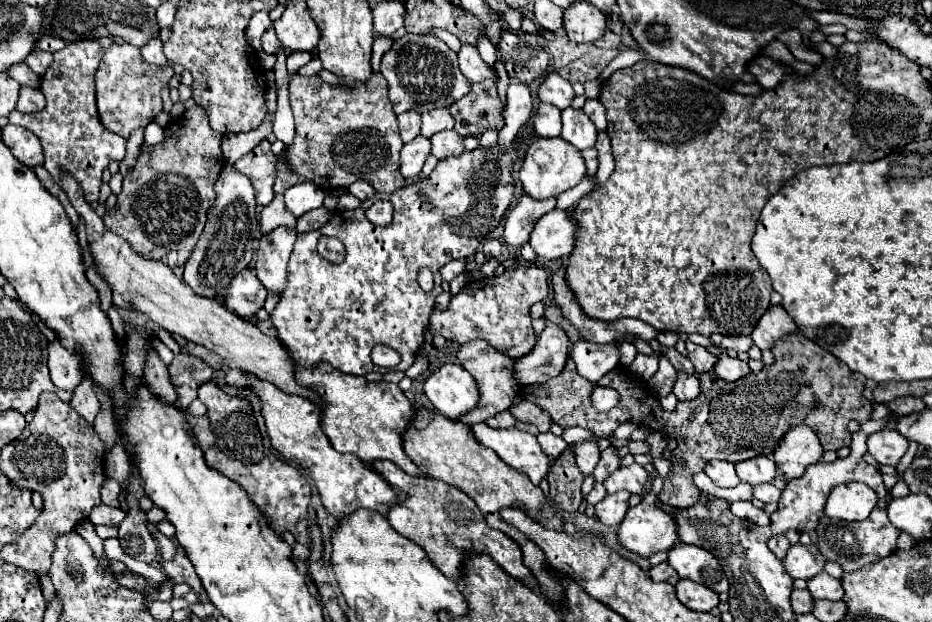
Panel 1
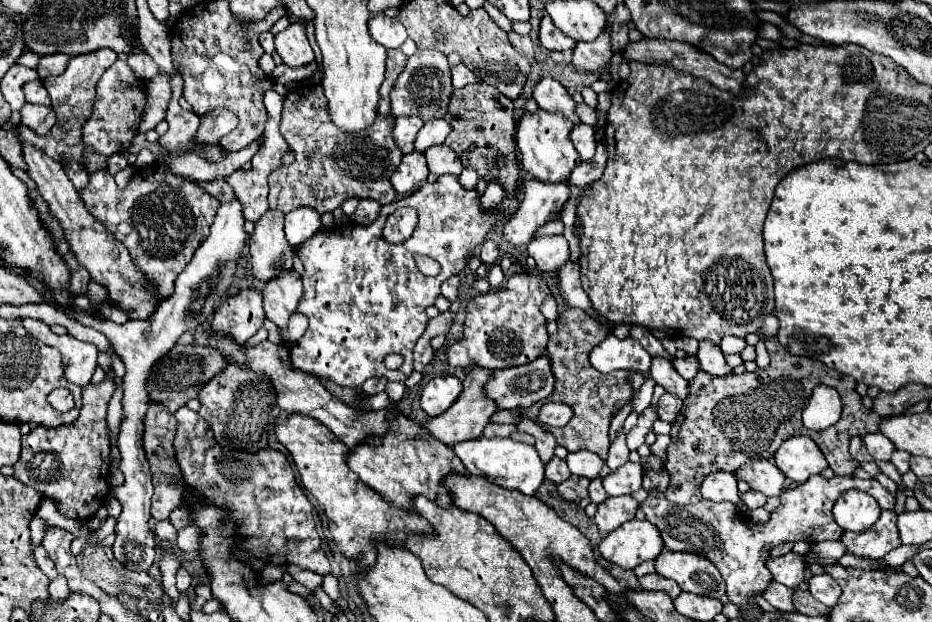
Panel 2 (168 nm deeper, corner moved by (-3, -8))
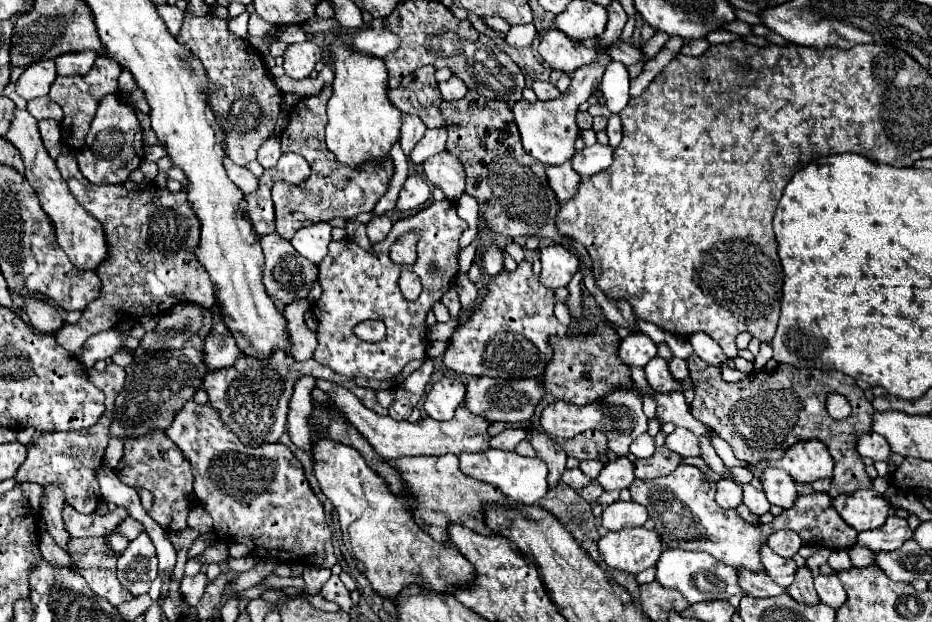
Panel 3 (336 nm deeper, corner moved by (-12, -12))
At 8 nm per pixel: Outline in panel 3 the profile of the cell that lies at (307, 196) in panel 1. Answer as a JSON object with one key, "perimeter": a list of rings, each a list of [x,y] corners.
{"perimeter":[[[328,222],[310,224],[308,228],[300,228],[300,232],[296,232],[296,236],[292,238],[292,246],[304,258],[312,260],[312,264],[318,264],[328,252],[328,244],[332,240],[330,230],[332,230],[332,226]]]}

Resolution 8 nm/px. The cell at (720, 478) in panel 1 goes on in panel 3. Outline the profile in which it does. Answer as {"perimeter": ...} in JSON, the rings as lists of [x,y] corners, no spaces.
{"perimeter":[[[724,478],[716,484],[716,502],[722,506],[722,508],[736,508],[738,504],[742,504],[742,488]]]}

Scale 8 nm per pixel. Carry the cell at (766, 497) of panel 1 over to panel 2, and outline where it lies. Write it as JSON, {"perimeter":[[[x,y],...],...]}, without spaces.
{"perimeter":[[[749,490],[749,492],[741,494],[741,500],[749,510],[755,510],[755,508],[759,508],[759,506],[763,506],[767,502],[767,498],[761,492],[755,492],[755,490]]]}

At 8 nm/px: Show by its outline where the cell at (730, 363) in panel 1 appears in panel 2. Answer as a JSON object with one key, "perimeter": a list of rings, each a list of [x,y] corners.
{"perimeter":[[[701,340],[699,342],[699,350],[697,350],[697,360],[701,370],[713,374],[713,376],[729,376],[731,368],[727,366],[723,352],[719,350],[719,346],[711,344],[711,340]]]}

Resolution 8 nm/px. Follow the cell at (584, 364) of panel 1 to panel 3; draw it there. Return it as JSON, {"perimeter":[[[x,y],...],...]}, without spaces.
{"perimeter":[[[630,334],[620,342],[618,358],[626,366],[644,368],[644,364],[648,364],[648,360],[656,356],[656,350],[656,344],[646,334]]]}

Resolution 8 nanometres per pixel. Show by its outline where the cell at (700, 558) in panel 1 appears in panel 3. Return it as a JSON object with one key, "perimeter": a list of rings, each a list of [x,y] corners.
{"perimeter":[[[664,550],[656,562],[656,580],[666,588],[682,592],[690,604],[710,602],[710,600],[730,600],[732,596],[740,596],[740,584],[736,584],[736,572],[704,552]]]}

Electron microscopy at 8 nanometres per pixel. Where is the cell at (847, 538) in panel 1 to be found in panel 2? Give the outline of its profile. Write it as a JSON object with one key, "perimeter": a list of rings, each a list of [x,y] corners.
{"perimeter":[[[883,510],[879,520],[863,532],[845,532],[841,542],[851,554],[861,554],[871,560],[881,560],[887,552],[901,546],[897,530],[897,514],[893,510]]]}

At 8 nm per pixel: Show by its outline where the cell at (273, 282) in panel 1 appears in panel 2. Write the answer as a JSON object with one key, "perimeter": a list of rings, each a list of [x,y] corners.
{"perimeter":[[[289,270],[287,276],[279,276],[279,280],[271,280],[271,284],[265,284],[263,290],[265,318],[275,322],[279,330],[285,330],[291,314],[297,310],[301,296],[303,286],[295,270]]]}

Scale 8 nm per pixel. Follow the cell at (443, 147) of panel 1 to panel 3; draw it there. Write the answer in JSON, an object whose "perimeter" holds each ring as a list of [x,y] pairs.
{"perimeter":[[[440,152],[436,156],[430,156],[424,164],[424,174],[426,180],[432,182],[434,186],[440,186],[444,190],[444,196],[450,202],[456,202],[462,192],[464,192],[464,166],[460,164],[460,160],[456,160],[456,156],[452,156],[450,152]]]}

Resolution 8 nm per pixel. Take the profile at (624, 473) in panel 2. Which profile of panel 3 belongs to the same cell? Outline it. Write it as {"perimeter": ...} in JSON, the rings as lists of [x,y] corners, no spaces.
{"perimeter":[[[624,456],[618,458],[616,462],[610,460],[610,462],[602,468],[602,472],[600,472],[600,476],[598,476],[598,482],[602,484],[604,490],[624,490],[624,488],[630,488],[634,480],[636,480],[636,476],[634,476],[634,466],[632,466],[632,462],[630,462],[628,458],[624,458]]]}

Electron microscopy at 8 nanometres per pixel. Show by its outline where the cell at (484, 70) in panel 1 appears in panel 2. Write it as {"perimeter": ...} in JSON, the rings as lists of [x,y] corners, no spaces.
{"perimeter":[[[457,64],[451,68],[451,82],[453,82],[453,88],[463,88],[467,84],[475,84],[475,74],[469,72],[467,66],[463,64]]]}

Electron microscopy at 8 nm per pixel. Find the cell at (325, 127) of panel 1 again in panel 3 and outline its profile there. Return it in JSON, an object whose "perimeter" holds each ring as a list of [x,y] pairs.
{"perimeter":[[[324,86],[324,90],[316,96],[300,98],[290,108],[288,126],[280,136],[282,152],[296,152],[304,156],[312,168],[312,176],[302,186],[276,182],[272,188],[272,200],[276,208],[276,232],[286,240],[290,240],[298,228],[314,222],[328,222],[336,216],[350,220],[362,212],[372,212],[376,202],[386,194],[388,184],[394,176],[392,156],[388,156],[384,164],[368,164],[364,172],[356,172],[356,168],[340,164],[340,160],[336,160],[332,152],[328,152],[324,142],[324,126],[326,126],[326,102],[330,94],[332,88]]]}

